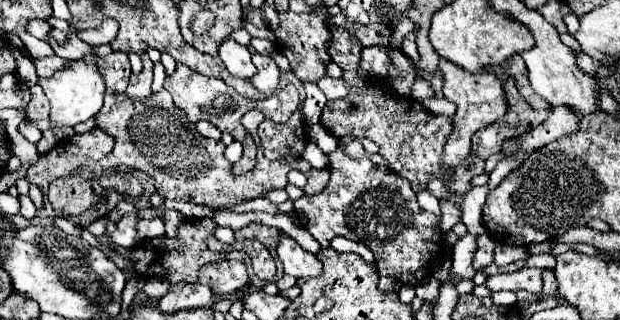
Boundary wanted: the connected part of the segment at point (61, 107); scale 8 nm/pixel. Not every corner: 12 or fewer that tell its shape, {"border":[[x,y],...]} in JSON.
{"border":[[82,60],[40,78],[50,124],[74,128],[104,98],[96,66]]}

